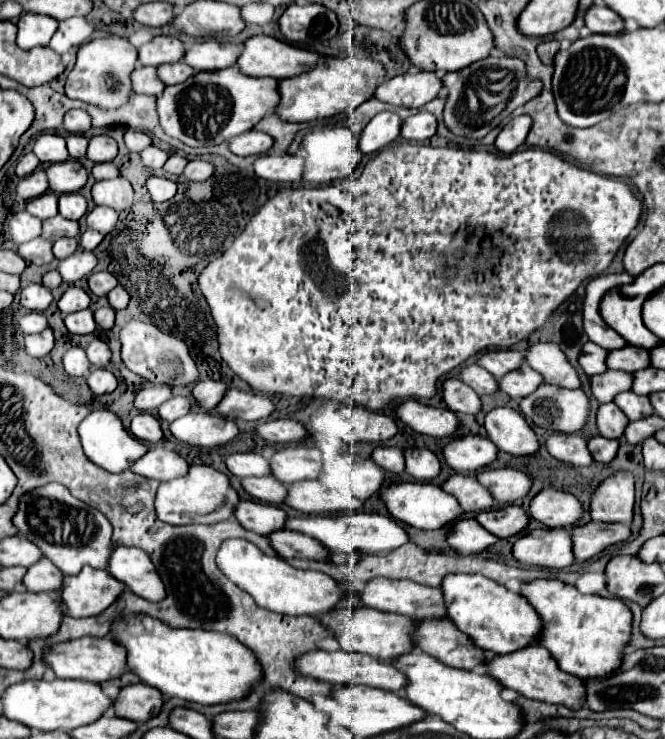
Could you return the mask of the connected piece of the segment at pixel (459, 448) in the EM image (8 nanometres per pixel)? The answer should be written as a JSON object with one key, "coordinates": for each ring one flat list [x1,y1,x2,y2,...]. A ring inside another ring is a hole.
{"coordinates":[[463,436,451,440,443,450,447,464,459,474,475,474,483,470,497,458,497,452,497,446,489,438,481,436]]}

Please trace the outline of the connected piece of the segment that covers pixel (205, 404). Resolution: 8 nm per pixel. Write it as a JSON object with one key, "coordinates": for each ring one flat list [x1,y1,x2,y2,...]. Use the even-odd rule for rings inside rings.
{"coordinates":[[199,380,193,386,193,398,197,400,197,404,205,410,205,412,213,412,217,408,217,404,221,402,221,398,225,396,227,386,223,382,215,382,215,380]]}

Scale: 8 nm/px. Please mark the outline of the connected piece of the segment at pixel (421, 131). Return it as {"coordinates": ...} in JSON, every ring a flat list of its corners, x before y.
{"coordinates":[[425,110,409,116,401,128,401,136,413,142,423,142,435,136,435,132,437,132,437,120,431,112,425,112]]}

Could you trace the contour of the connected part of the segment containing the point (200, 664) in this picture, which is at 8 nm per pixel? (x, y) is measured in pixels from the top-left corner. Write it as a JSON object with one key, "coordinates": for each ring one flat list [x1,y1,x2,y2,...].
{"coordinates":[[127,614,113,626,113,636,127,648,129,670,167,698,181,698,201,706,231,704,249,696,263,672,253,650,237,638,207,630,175,630,149,616]]}

